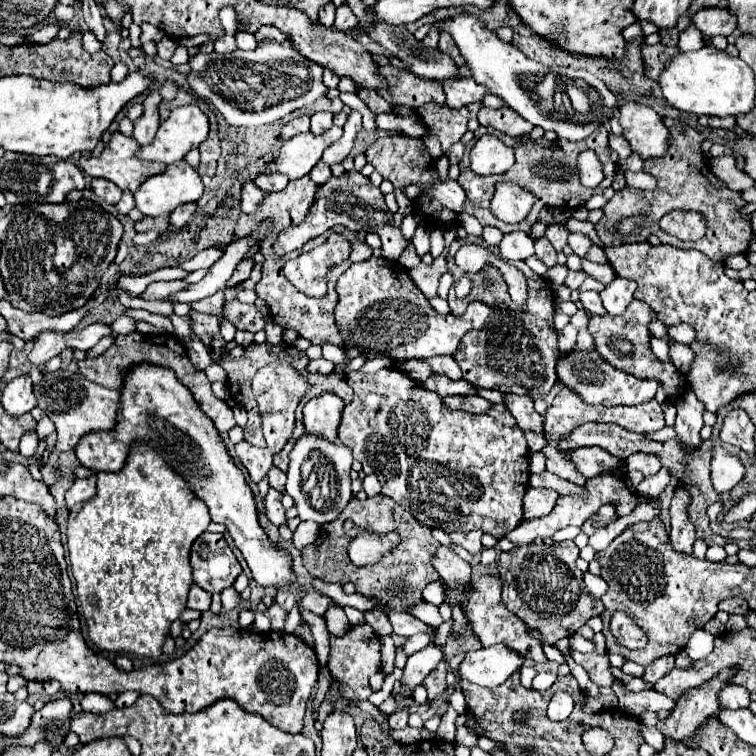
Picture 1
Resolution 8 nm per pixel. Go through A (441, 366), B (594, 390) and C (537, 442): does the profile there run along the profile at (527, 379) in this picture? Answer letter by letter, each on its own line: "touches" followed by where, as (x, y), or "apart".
A: touches (459, 366)
B: touches (555, 367)
C: apart

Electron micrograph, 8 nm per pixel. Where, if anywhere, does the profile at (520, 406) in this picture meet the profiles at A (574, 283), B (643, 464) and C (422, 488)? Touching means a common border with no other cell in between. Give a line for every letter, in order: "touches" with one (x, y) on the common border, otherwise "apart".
A: apart
B: apart
C: touches (514, 418)

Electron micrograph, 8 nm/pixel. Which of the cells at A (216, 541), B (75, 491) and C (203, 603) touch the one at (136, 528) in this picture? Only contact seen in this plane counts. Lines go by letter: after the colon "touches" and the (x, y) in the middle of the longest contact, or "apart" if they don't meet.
A: touches (189, 555)
B: touches (92, 496)
C: touches (187, 594)

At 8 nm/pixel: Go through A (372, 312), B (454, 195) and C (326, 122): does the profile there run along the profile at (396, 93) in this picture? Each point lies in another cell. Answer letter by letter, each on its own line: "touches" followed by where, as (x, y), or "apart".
A: apart
B: apart
C: apart

